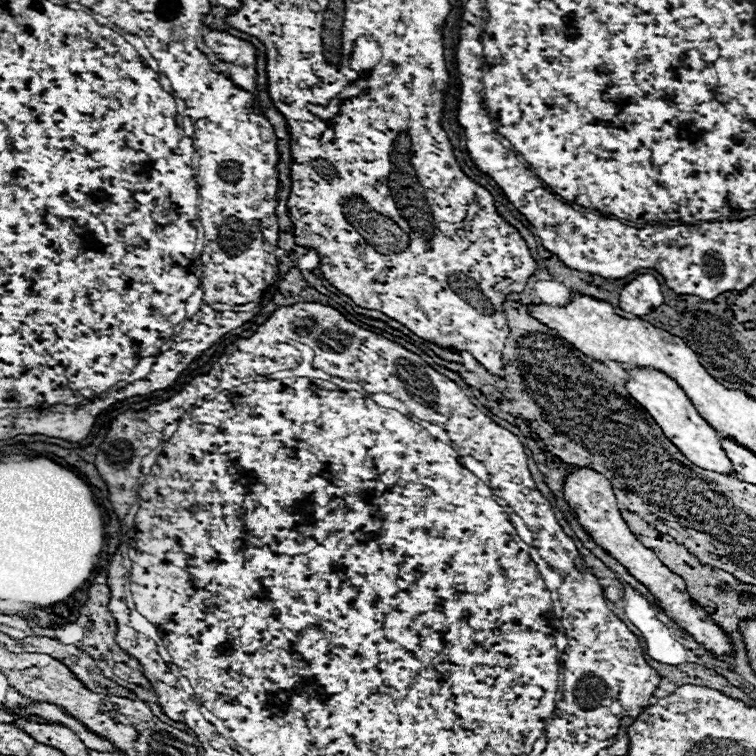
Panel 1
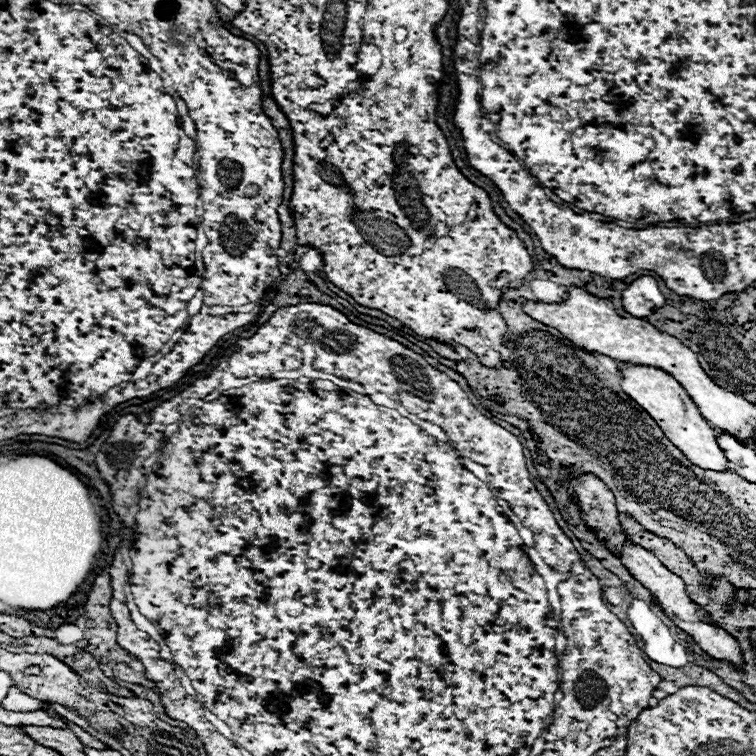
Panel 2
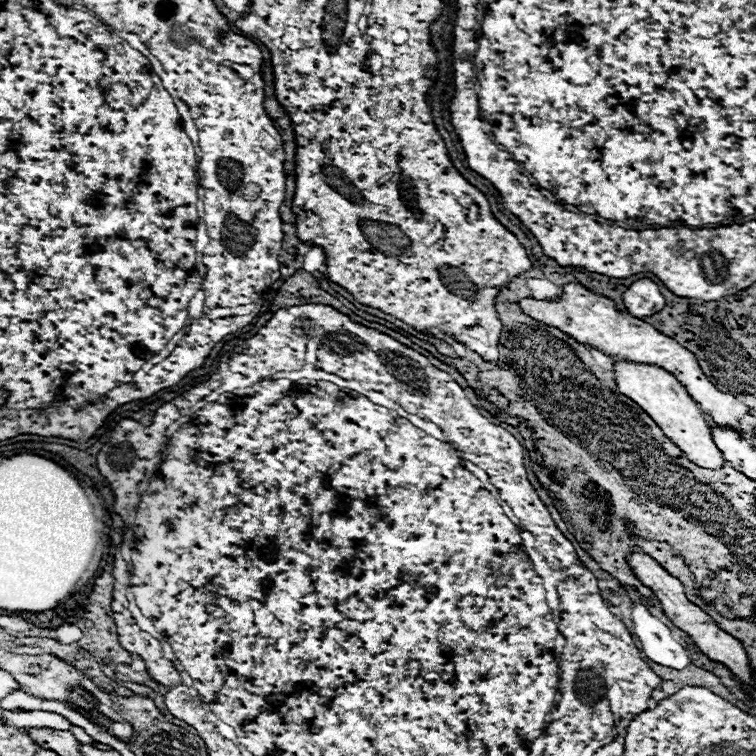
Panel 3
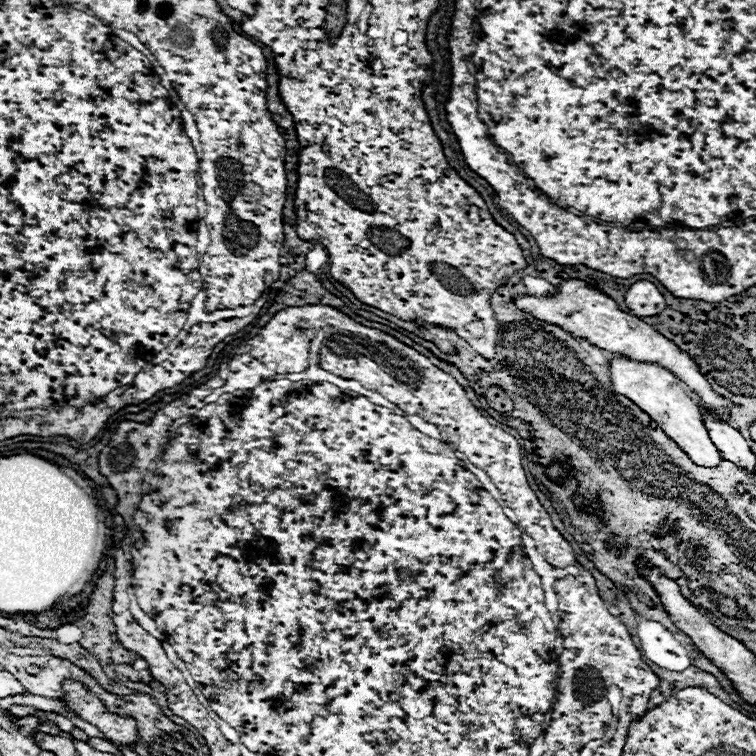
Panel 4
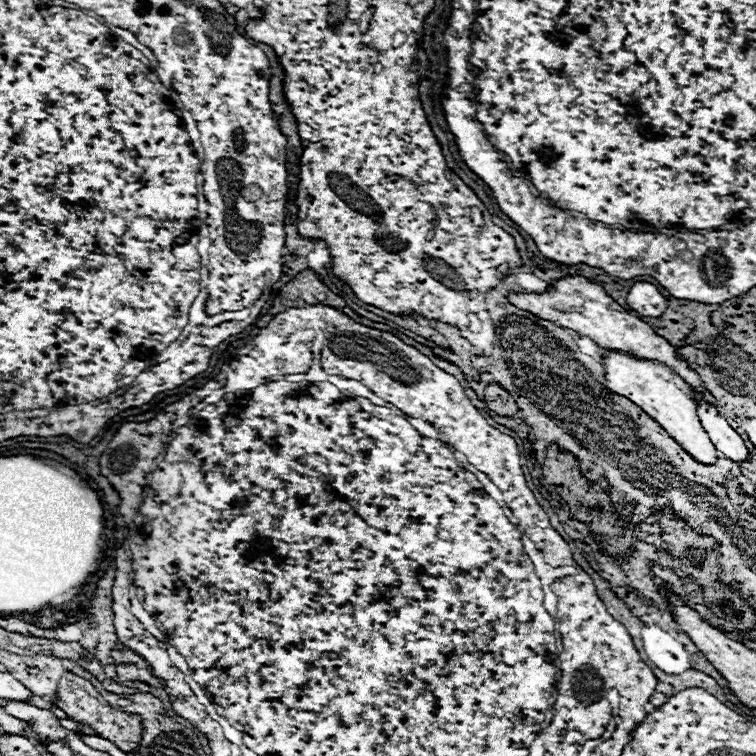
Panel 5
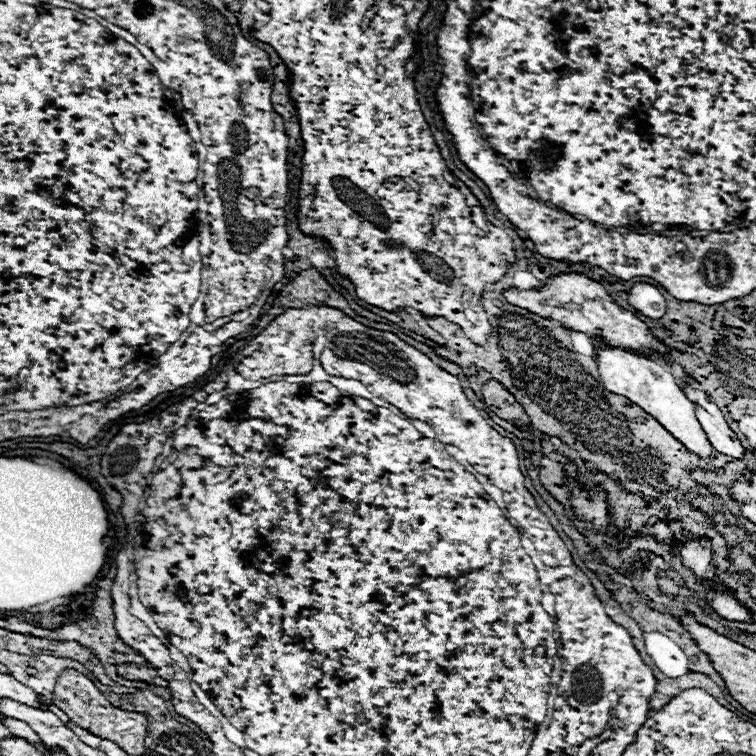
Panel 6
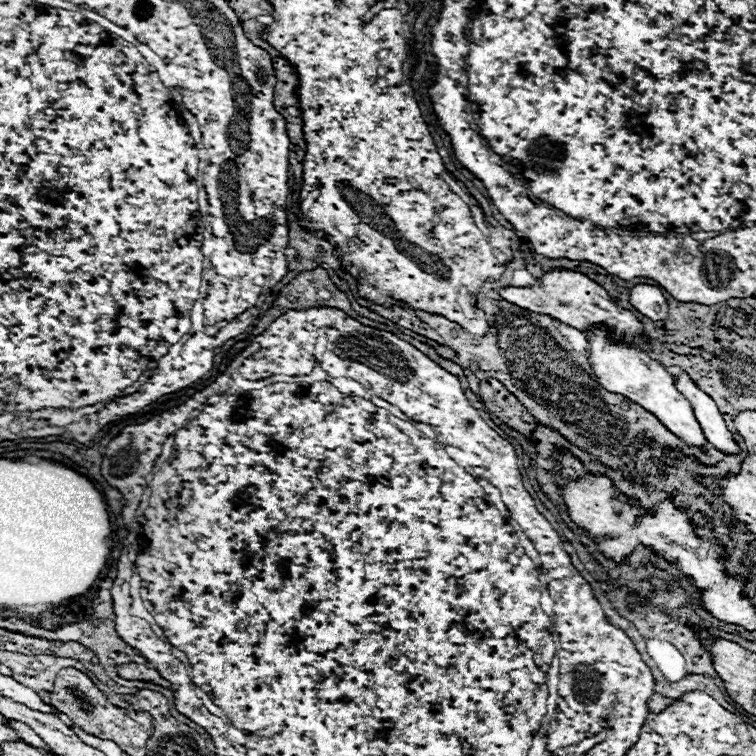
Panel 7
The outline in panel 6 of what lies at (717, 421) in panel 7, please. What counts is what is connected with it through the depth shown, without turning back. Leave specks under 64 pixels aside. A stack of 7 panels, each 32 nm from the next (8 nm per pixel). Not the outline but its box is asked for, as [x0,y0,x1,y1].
[682,376,744,458]

